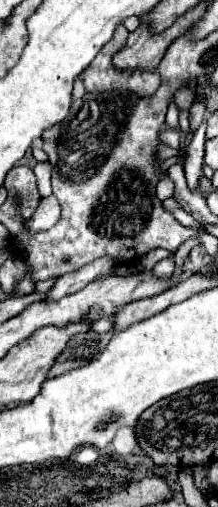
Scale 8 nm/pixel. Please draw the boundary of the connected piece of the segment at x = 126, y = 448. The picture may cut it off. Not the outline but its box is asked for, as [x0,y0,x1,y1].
[112,427,140,455]

